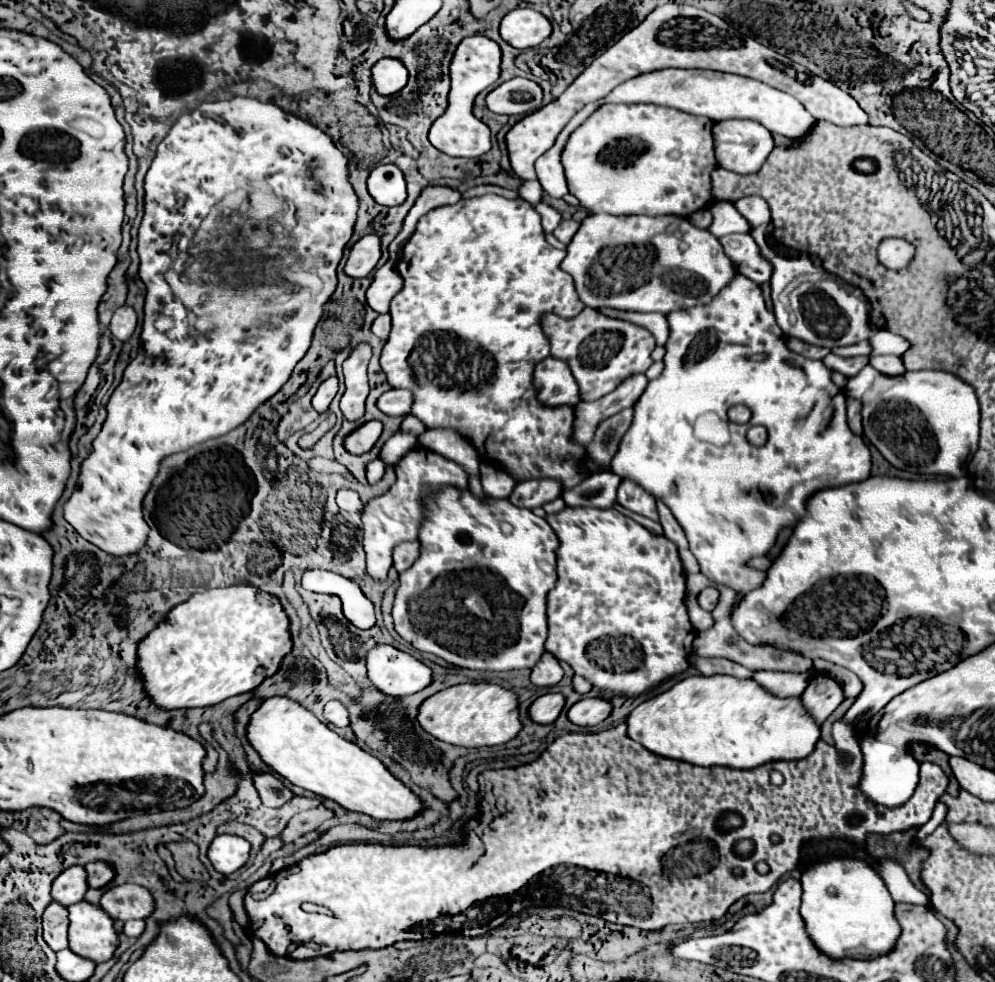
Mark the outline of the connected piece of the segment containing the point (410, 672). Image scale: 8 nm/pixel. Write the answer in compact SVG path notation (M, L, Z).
M385 643L367 651L367 675L379 691L393 697L417 693L431 683L431 669L425 663Z

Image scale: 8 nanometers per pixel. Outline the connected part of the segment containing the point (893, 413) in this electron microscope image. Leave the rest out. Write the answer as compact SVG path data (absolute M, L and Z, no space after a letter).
M863 367L859 375L847 381L845 393L863 403L863 433L877 451L897 469L923 475L949 475L953 479L967 473L967 457L977 451L979 441L979 403L971 385L947 371L917 371L897 377L877 375L873 367Z

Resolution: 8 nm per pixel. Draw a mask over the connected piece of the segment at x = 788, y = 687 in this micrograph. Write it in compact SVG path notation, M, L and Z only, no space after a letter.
M759 671L753 673L753 679L761 683L765 691L777 697L801 697L809 685L807 673L779 673L779 671Z

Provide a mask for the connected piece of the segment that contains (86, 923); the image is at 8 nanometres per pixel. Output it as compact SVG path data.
M87 901L69 907L69 949L95 965L113 957L119 945L111 917Z

